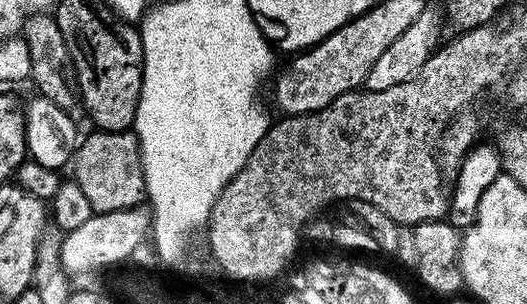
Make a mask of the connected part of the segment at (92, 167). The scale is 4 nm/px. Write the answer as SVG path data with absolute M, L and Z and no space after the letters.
M91 131L87 138L78 142L73 154L73 166L75 173L73 180L81 187L85 199L89 199L89 207L92 214L121 211L122 209L142 206L147 197L147 184L143 174L143 156L139 150L139 139L134 132L105 133L102 131Z

